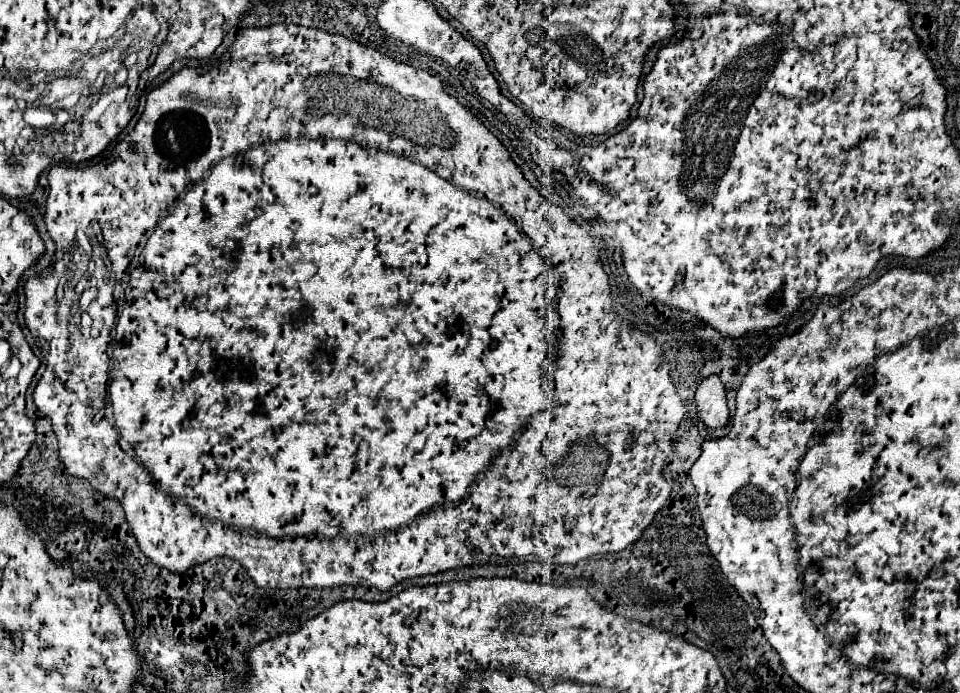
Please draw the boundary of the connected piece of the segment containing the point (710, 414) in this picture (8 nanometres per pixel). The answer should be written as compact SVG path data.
M715 374L701 380L701 384L695 392L695 402L697 402L699 418L705 422L705 426L721 428L727 424L727 420L729 420L727 392Z

